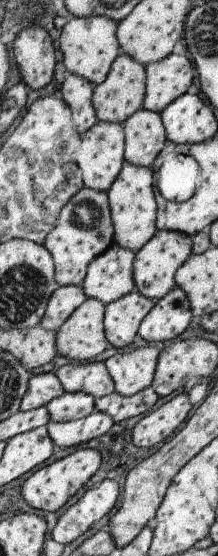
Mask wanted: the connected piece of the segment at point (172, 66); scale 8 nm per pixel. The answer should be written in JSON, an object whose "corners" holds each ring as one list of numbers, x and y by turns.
{"corners":[[170,54,145,66,146,93,143,108,151,112,164,112,181,95,188,93,193,83,193,65,182,55]]}

